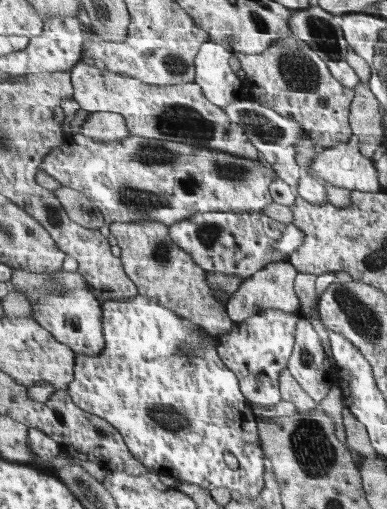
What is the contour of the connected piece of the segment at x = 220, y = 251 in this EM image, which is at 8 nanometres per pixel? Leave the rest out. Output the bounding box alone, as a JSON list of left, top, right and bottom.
[170,212,288,276]

